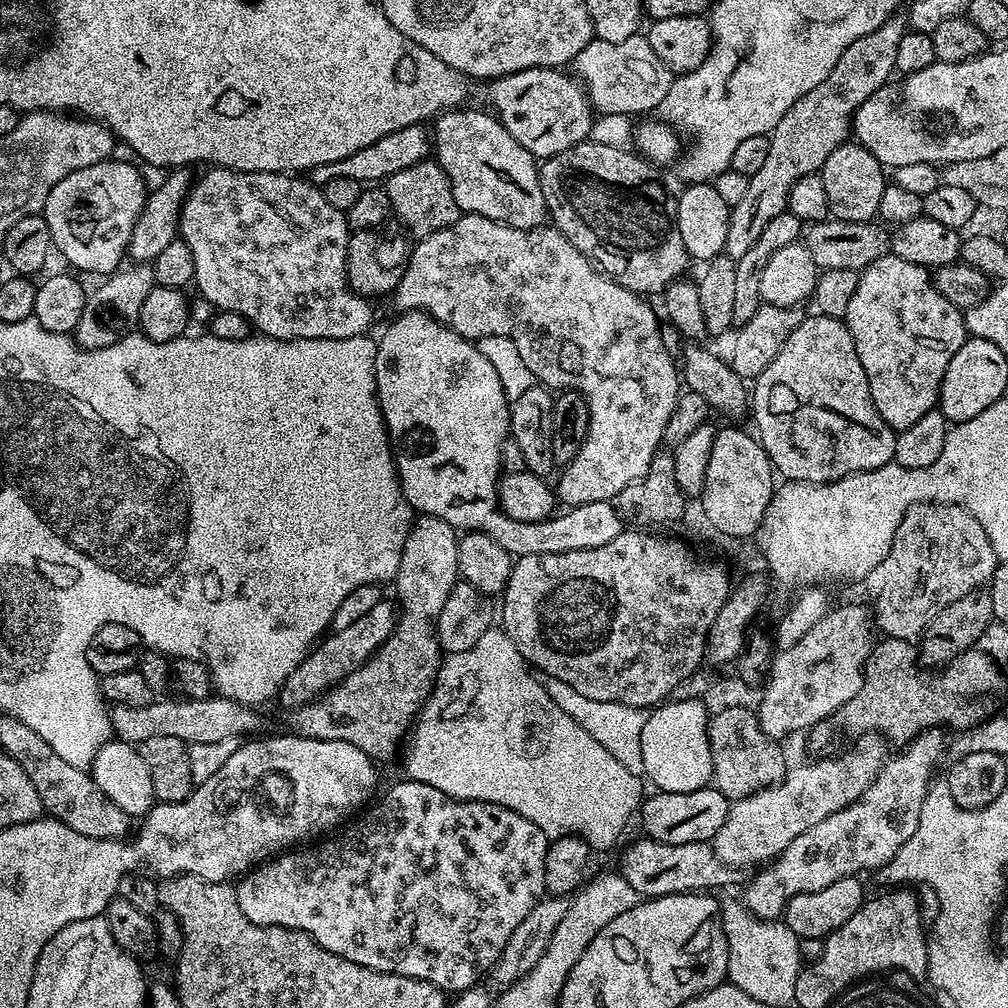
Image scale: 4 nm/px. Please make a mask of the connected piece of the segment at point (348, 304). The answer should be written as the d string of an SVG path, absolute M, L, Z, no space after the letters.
M209 167L204 177L197 179L184 199L184 209L180 215L179 239L190 246L192 255L192 275L197 288L219 311L234 311L249 321L259 335L275 340L345 340L365 335L372 324L372 308L365 297L353 292L348 286L346 265L348 262L348 237L350 225L345 213L334 210L326 202L323 191L311 179L301 178L287 172L236 172L233 168Z

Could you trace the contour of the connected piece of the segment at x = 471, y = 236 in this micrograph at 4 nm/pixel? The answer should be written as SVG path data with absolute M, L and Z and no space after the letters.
M467 214L461 215L461 218L458 222L454 222L454 226L446 226L442 230L438 230L434 234L430 234L429 236L417 239L415 241L414 247L411 249L410 255L408 257L408 265L406 266L406 270L402 274L402 282L398 287L396 287L396 291L394 293L394 301L396 300L396 304L400 307L400 310L411 310L412 312L427 312L428 315L432 316L436 319L440 324L445 324L447 328L450 330L454 330L460 336L465 336L466 339L471 340L473 342L479 342L482 338L486 338L487 336L505 336L506 338L510 338L514 342L514 346L518 350L518 354L522 358L522 362L528 369L530 370L530 374L535 378L543 387L549 390L571 390L577 392L579 396L586 402L586 406L588 407L588 433L586 434L586 438L580 443L580 449L578 450L578 454L574 454L574 458L572 461L566 465L563 465L562 471L564 472L560 476L560 481L555 481L554 491L558 497L559 503L561 505L567 506L569 509L579 508L582 504L589 504L590 502L602 502L603 500L607 500L609 502L615 501L616 495L625 488L628 484L633 484L635 480L640 479L640 477L645 476L648 473L648 467L651 466L654 457L657 455L658 449L656 447L659 446L660 440L663 441L665 439L664 431L666 430L666 422L670 422L670 414L674 410L674 406L676 405L676 399L679 398L682 391L682 376L678 371L678 364L672 361L672 356L670 353L669 345L664 343L664 337L662 335L662 327L660 328L660 320L661 317L658 315L656 317L656 312L651 308L650 305L647 304L645 297L641 295L639 292L631 292L630 290L626 290L623 288L621 284L615 284L611 278L604 275L603 272L599 271L597 265L593 264L591 260L587 260L580 251L576 247L574 247L568 239L562 235L562 233L556 229L554 226L544 226L538 228L515 228L514 226L506 226L505 224L499 224L498 222L494 222L490 218L482 218L481 216L469 216Z

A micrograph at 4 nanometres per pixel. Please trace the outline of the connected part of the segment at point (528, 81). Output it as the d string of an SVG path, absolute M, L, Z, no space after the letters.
M531 68L509 76L500 76L487 85L488 100L492 103L491 111L495 113L507 132L531 156L547 158L554 154L562 154L562 150L575 144L583 144L592 135L594 109L588 102L588 94L584 91L579 79L571 75L563 76L562 73L560 68Z

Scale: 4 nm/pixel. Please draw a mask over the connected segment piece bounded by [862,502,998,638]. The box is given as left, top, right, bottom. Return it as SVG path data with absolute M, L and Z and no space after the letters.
M925 502L906 510L890 554L864 577L862 587L872 599L870 608L879 631L881 628L888 636L904 638L909 635L908 620L914 619L935 596L942 595L944 588L968 590L975 580L980 583L977 585L987 585L997 563L992 539L967 508L959 504Z

